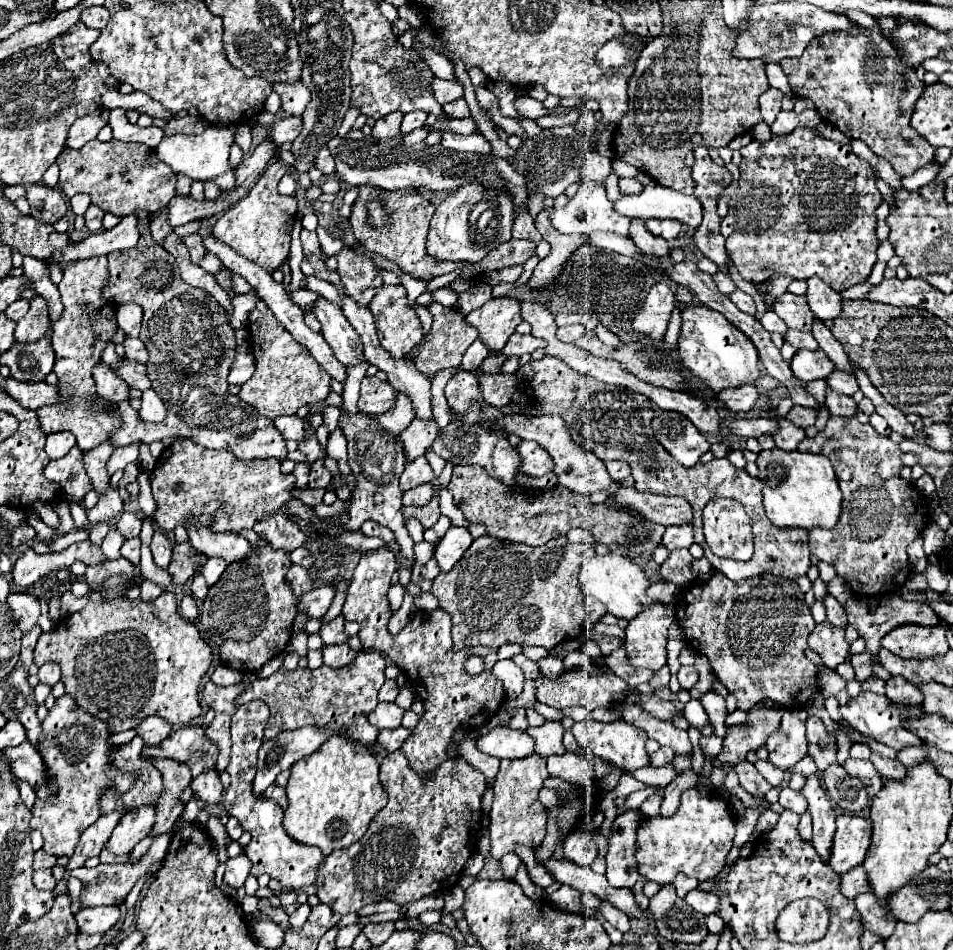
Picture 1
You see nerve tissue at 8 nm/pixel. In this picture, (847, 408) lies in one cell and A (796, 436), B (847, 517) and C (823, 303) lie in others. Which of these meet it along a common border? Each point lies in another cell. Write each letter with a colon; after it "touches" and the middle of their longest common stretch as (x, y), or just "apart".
A: apart
B: touches (842, 416)
C: apart

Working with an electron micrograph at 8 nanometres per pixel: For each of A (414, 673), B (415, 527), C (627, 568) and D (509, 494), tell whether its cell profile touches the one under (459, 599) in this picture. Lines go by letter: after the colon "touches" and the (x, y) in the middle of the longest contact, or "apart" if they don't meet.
A: touches (452, 637)
B: apart
C: touches (579, 577)
D: touches (524, 543)

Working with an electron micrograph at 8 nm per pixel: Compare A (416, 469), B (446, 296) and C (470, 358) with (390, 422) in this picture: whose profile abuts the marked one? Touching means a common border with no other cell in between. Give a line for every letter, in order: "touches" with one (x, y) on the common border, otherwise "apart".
A: apart
B: apart
C: apart

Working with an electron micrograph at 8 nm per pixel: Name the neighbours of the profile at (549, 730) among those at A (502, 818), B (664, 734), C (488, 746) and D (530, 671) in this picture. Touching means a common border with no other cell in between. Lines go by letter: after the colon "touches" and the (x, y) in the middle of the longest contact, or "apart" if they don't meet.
A: touches (541, 755)
B: apart
C: touches (533, 740)
D: apart

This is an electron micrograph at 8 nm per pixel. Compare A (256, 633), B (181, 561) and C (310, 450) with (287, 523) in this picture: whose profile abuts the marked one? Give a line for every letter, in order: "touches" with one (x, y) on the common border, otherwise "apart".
A: touches (271, 545)
B: apart
C: apart

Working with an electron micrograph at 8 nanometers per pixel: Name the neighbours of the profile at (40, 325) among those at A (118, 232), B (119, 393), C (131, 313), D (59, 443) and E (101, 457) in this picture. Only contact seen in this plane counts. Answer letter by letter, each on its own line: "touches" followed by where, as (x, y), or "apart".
A: touches (84, 259)
B: touches (93, 380)
C: touches (115, 315)
D: touches (64, 431)
E: touches (96, 445)

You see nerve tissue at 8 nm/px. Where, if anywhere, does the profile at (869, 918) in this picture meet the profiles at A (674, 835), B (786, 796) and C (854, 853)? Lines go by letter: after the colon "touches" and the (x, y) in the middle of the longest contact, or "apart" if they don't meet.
A: apart
B: apart
C: apart

